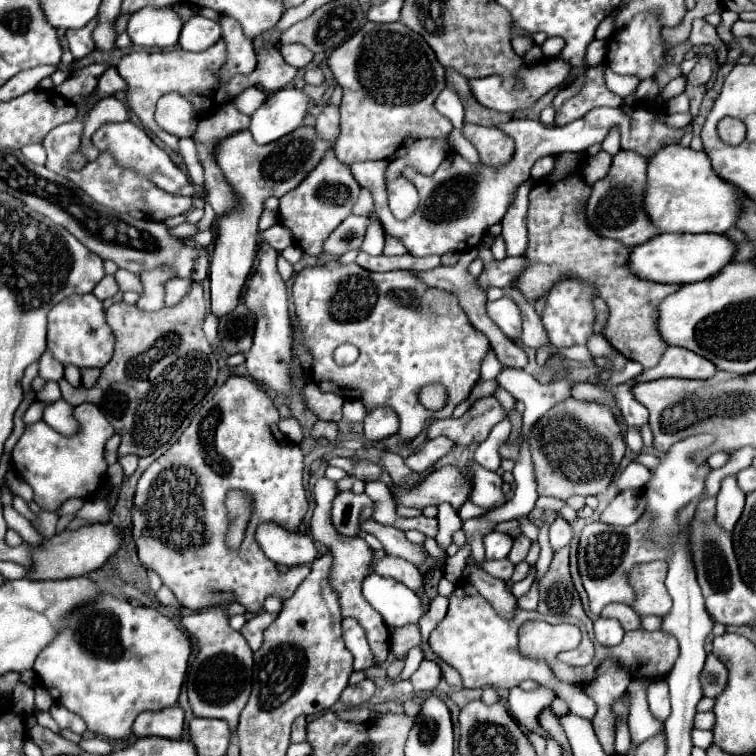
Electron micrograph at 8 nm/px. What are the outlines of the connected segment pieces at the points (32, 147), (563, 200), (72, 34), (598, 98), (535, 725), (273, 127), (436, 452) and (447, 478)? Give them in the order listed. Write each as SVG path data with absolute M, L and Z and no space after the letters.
M27 144L27 146L21 148L21 152L33 164L45 164L45 148L41 144Z
M565 152L557 158L555 172L533 186L529 194L529 244L525 250L529 264L509 288L519 290L529 304L535 304L539 298L549 294L555 282L561 280L571 278L587 282L589 286L595 284L595 294L609 306L609 318L603 328L605 340L627 360L635 360L643 368L651 368L659 362L661 352L667 348L655 330L657 306L679 286L635 278L627 268L627 256L631 248L617 244L617 240L601 238L587 226L585 212L579 210L579 204L589 198L591 186L579 176L581 166L583 156Z
M91 20L87 26L79 28L79 30L67 30L67 42L69 42L69 50L73 54L75 60L87 56L91 50L93 50L93 40L91 40L91 34L93 34L93 28L95 28L97 20Z
M597 64L577 76L569 86L561 88L553 100L555 124L563 126L599 106L621 106L621 96L613 94L605 84L605 66Z
M539 686L535 690L525 691L521 688L513 688L509 692L509 710L513 714L513 718L527 728L529 732L537 732L543 738L551 738L551 734L547 730L543 730L543 726L538 722L538 713L542 708L549 707L556 697L555 693L545 687Z
M283 88L267 94L267 100L253 112L249 132L257 144L269 144L303 124L307 96L299 88Z
M443 436L435 438L435 440L429 440L423 448L419 448L417 452L413 452L413 454L409 454L405 458L405 466L409 466L413 472L415 470L421 472L421 470L431 468L445 454L443 452L443 444L445 444L445 452L449 452L451 446L453 446L453 442L449 438L443 438Z
M443 466L427 476L423 488L419 492L409 492L407 496L399 496L397 504L425 508L439 506L449 502L455 510L459 510L471 496L471 480L457 466Z

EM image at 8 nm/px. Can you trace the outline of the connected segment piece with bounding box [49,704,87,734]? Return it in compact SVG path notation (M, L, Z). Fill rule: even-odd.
M53 704L51 710L49 710L49 714L53 716L53 720L55 720L61 728L69 728L69 730L73 730L73 732L77 732L77 734L83 734L83 732L87 730L85 720L83 720L81 716L77 716L75 712L67 710L63 704Z

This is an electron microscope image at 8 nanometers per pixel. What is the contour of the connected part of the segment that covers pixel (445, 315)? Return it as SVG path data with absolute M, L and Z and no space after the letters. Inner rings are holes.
M329 262L325 266L303 268L293 282L293 302L299 318L299 326L307 338L307 347L313 352L313 380L323 392L337 392L343 398L357 398L365 408L389 406L397 412L401 420L401 438L413 440L423 432L423 422L427 418L449 418L457 404L461 404L475 382L479 380L479 368L485 352L489 350L489 340L473 328L467 320L459 298L453 292L441 288L429 288L421 280L415 280L411 272L369 272L359 268L355 262L339 266ZM339 344L355 344L359 348L359 358L351 366L337 366L333 360L333 350ZM427 384L441 384L447 390L447 404L441 410L427 410L419 402L419 392Z

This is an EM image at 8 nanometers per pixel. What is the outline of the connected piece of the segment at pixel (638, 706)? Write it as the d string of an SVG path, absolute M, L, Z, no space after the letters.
M631 680L629 692L631 692L631 714L629 714L629 732L631 732L631 742L635 746L643 744L645 740L663 734L665 724L659 722L647 704L646 689L648 680Z

